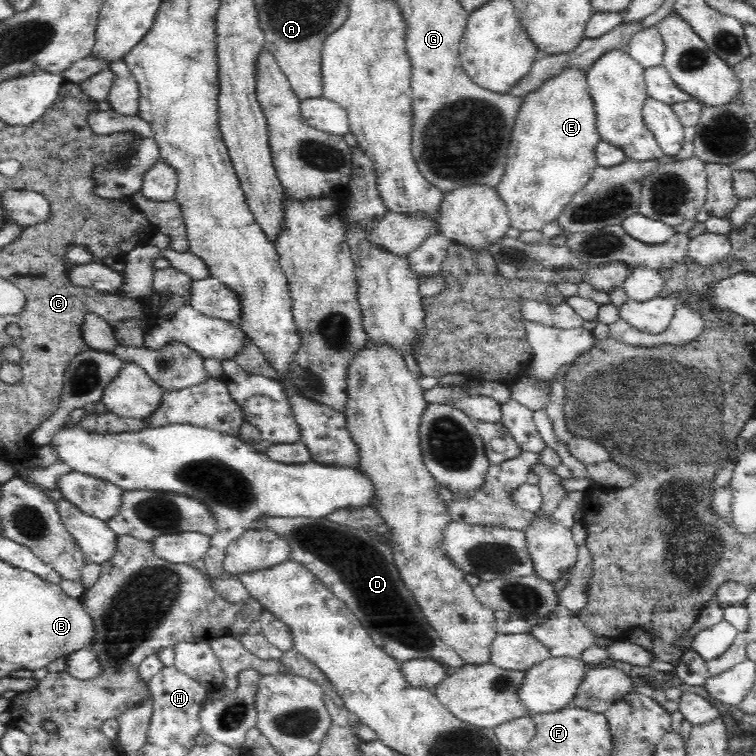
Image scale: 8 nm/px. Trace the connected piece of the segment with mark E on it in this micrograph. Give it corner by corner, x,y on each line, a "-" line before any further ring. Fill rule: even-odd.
568,68
526,95
508,150
504,177
496,188
508,208
512,228
520,232
542,230
563,214
598,167
594,149
602,141
596,129
586,72

